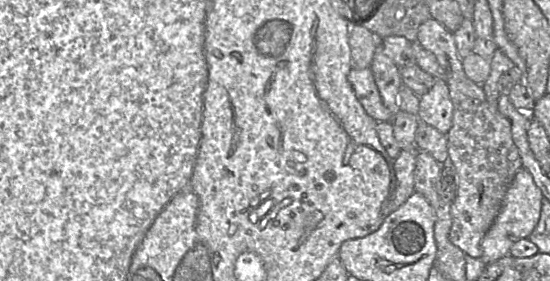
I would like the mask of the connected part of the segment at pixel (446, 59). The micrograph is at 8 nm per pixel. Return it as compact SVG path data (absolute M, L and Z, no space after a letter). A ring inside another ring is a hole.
M431 18L419 27L417 42L422 48L435 55L444 71L443 80L448 85L449 95L453 103L452 126L445 136L447 138L448 163L452 164L457 171L458 187L450 208L452 225L449 231L449 240L465 254L480 258L482 255L482 239L498 215L505 193L516 172L522 168L521 156L513 142L510 121L488 103L482 86L477 85L465 74L462 57L459 56L453 32Z

